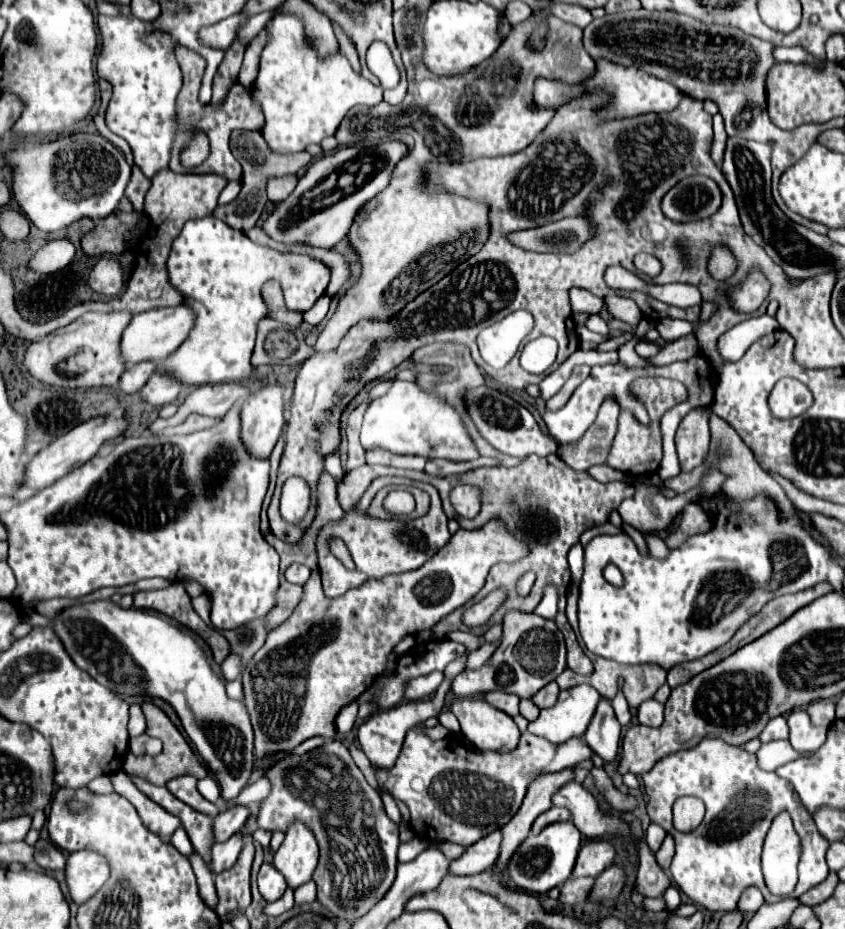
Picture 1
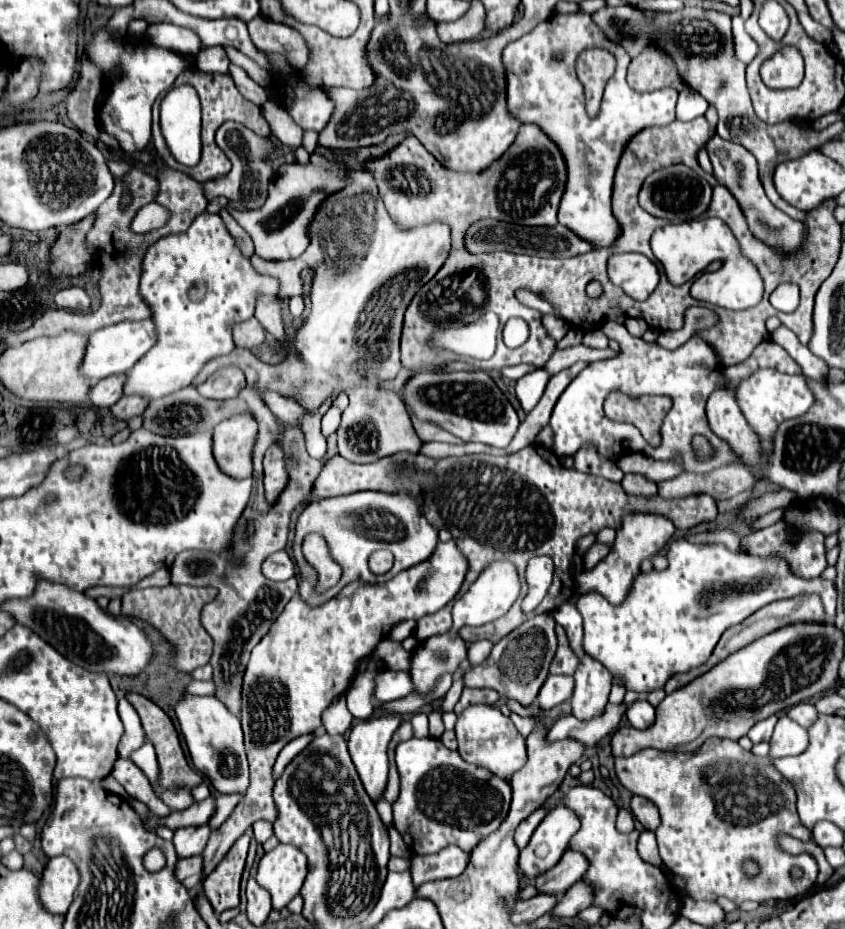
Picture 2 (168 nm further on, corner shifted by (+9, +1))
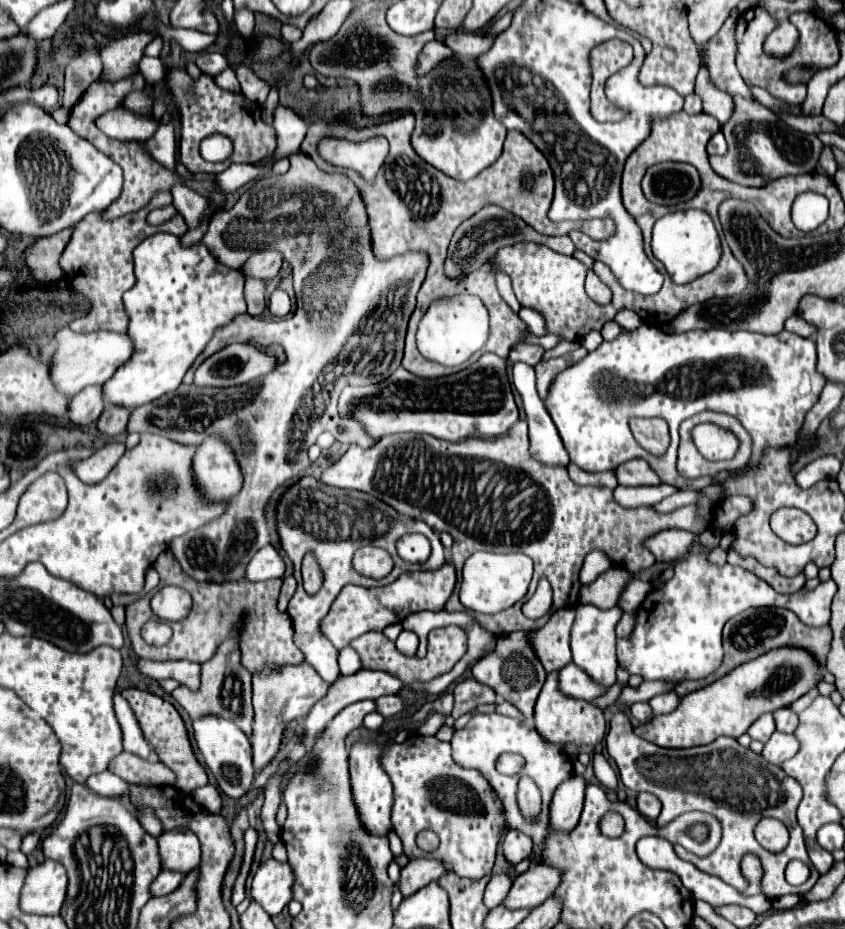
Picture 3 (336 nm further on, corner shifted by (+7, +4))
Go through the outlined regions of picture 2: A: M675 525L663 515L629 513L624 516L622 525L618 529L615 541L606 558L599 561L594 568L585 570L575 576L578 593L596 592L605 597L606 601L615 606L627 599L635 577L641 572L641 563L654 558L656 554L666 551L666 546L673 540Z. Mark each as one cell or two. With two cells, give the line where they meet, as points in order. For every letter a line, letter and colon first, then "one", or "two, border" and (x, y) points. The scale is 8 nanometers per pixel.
A: one

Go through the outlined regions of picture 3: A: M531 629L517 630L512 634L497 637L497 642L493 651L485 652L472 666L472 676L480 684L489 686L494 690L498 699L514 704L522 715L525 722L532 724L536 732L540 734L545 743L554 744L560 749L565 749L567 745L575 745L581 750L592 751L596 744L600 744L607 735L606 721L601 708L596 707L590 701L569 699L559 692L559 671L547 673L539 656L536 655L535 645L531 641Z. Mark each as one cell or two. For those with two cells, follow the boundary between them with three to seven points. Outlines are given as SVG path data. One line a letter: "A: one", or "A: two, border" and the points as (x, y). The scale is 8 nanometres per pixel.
A: two, border (547, 673), (533, 708), (532, 723)

